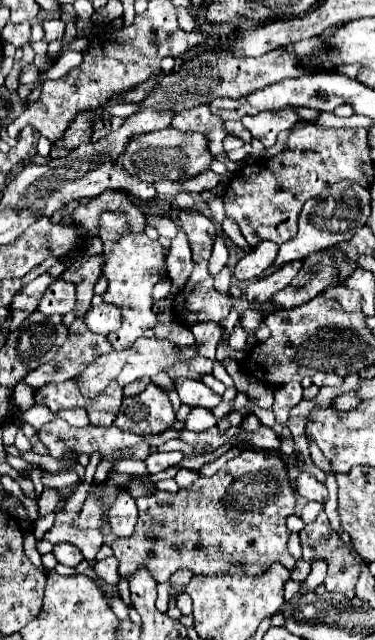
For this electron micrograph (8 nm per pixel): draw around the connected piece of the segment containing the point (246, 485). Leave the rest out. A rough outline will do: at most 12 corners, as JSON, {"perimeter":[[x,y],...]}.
{"perimeter":[[246,450],[176,494],[138,498],[118,570],[292,570],[296,498]]}

